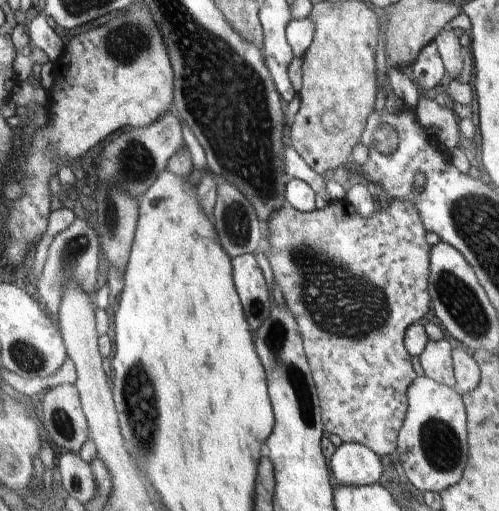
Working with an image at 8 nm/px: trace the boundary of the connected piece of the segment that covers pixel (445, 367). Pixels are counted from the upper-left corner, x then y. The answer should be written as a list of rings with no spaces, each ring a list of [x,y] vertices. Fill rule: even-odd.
[[[446,340],[428,342],[424,352],[418,356],[418,360],[426,378],[454,390],[456,380],[454,380],[454,368],[452,368],[452,348]]]

